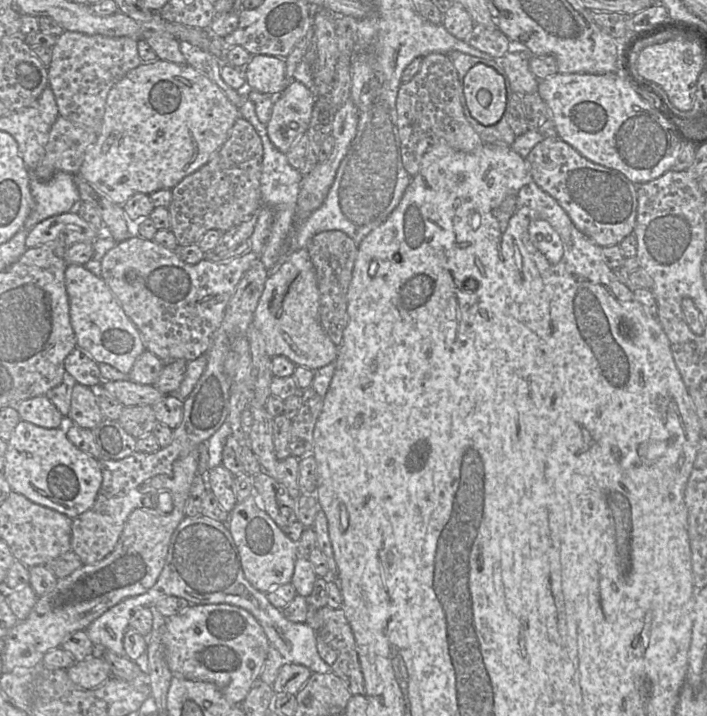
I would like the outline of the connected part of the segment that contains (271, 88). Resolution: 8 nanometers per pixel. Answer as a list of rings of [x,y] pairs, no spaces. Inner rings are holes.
[[[254,55],[244,68],[246,83],[253,91],[279,95],[289,84],[284,58]]]

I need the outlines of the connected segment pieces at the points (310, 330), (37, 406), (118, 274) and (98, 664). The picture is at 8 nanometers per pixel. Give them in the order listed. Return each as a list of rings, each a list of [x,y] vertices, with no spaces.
[[[306,249],[291,251],[285,261],[269,274],[254,312],[253,324],[262,334],[270,358],[285,356],[296,366],[312,371],[336,360],[338,346],[320,323],[317,278]]]
[[[46,395],[26,399],[12,406],[18,411],[21,420],[40,427],[58,428],[66,423],[66,418]]]
[[[133,237],[119,242],[101,260],[101,278],[117,298],[125,314],[139,330],[145,349],[162,361],[195,359],[204,354],[214,332],[220,326],[225,308],[244,273],[260,256],[253,252],[225,260],[201,260],[197,264],[182,261],[172,250],[154,241]]]
[[[100,656],[76,661],[66,671],[75,684],[85,689],[97,688],[112,677],[108,663]]]

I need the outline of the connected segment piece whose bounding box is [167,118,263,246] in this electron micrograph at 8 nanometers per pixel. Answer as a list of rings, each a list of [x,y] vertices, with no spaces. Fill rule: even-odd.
[[[239,118],[231,128],[225,143],[210,160],[172,188],[172,200],[167,207],[170,228],[179,245],[198,243],[209,230],[228,231],[249,221],[262,207],[260,179],[263,145],[254,127]]]

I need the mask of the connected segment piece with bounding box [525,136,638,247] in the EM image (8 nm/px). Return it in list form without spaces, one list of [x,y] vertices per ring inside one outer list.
[[[545,137],[542,141],[536,144],[530,153],[525,158],[526,163],[528,165],[529,171],[535,183],[546,193],[552,196],[559,205],[565,210],[568,214],[574,225],[587,237],[589,237],[594,243],[599,245],[600,247],[619,245],[620,242],[629,234],[632,234],[636,225],[637,218],[637,189],[638,185],[631,182],[626,176],[624,176],[621,172],[607,168],[603,165],[596,164],[589,159],[582,156],[577,150],[575,150],[571,145],[566,143],[564,140],[556,137]]]

